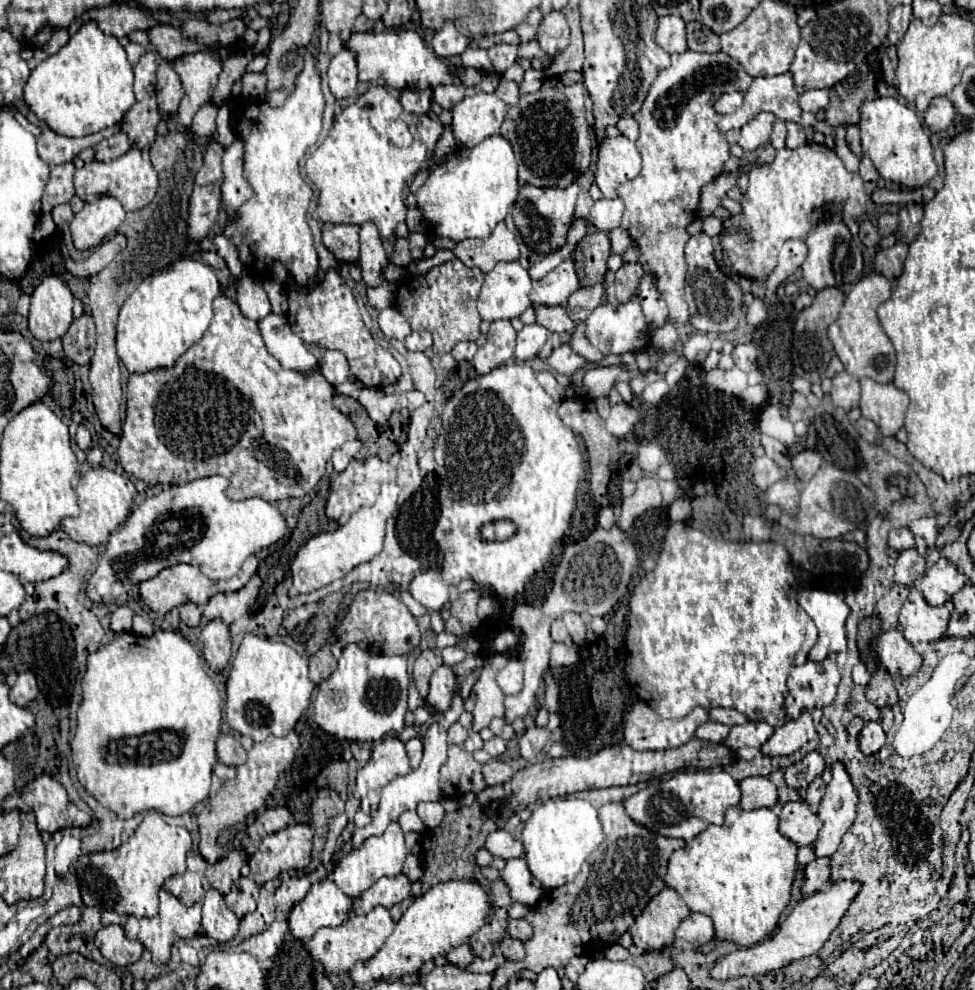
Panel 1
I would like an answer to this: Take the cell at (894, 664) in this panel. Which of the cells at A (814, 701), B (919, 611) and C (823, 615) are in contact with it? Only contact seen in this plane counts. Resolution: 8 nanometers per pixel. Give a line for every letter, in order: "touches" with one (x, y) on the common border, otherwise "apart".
A: apart
B: touches (908, 641)
C: apart

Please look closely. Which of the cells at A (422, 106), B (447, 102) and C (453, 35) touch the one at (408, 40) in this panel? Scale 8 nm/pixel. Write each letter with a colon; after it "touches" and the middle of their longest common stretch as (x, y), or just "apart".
A: touches (415, 88)
B: touches (445, 84)
C: touches (438, 56)

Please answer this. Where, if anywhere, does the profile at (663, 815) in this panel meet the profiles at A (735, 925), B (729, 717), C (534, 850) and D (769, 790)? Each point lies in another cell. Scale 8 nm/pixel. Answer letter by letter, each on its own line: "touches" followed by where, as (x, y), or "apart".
A: touches (713, 824)
B: apart
C: touches (635, 792)
D: touches (740, 793)

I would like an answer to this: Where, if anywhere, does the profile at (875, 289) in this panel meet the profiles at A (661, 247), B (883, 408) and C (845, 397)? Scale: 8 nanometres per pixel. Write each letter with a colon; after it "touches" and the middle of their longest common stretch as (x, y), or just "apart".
A: apart
B: touches (876, 380)
C: touches (850, 373)

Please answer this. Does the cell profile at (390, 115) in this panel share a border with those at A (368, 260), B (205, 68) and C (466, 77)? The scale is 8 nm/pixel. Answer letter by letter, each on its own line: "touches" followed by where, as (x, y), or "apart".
A: touches (374, 226)
B: apart
C: apart

